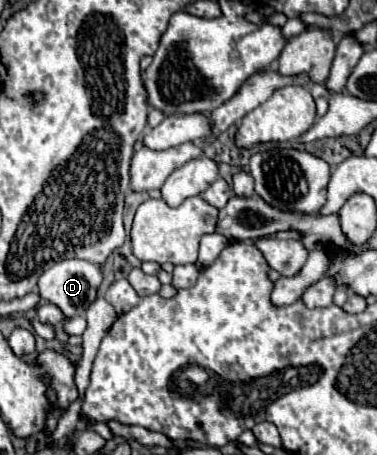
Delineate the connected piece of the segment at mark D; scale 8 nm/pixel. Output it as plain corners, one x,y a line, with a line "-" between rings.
60,260
56,262
52,268
48,268
40,280
38,280
38,292
40,298
56,304
66,318
84,314
86,308
96,300
98,296
98,288
102,284
102,270
98,264
92,264
88,260

